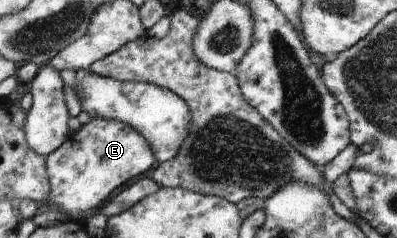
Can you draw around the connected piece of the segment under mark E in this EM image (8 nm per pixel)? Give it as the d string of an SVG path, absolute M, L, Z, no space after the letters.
M92 119L82 125L79 131L71 133L70 138L58 150L46 157L45 165L51 186L47 202L52 201L52 208L65 213L69 220L82 221L86 215L96 212L118 186L122 186L134 176L146 174L150 168L155 168L156 162L157 158L146 139L129 124L116 119Z

